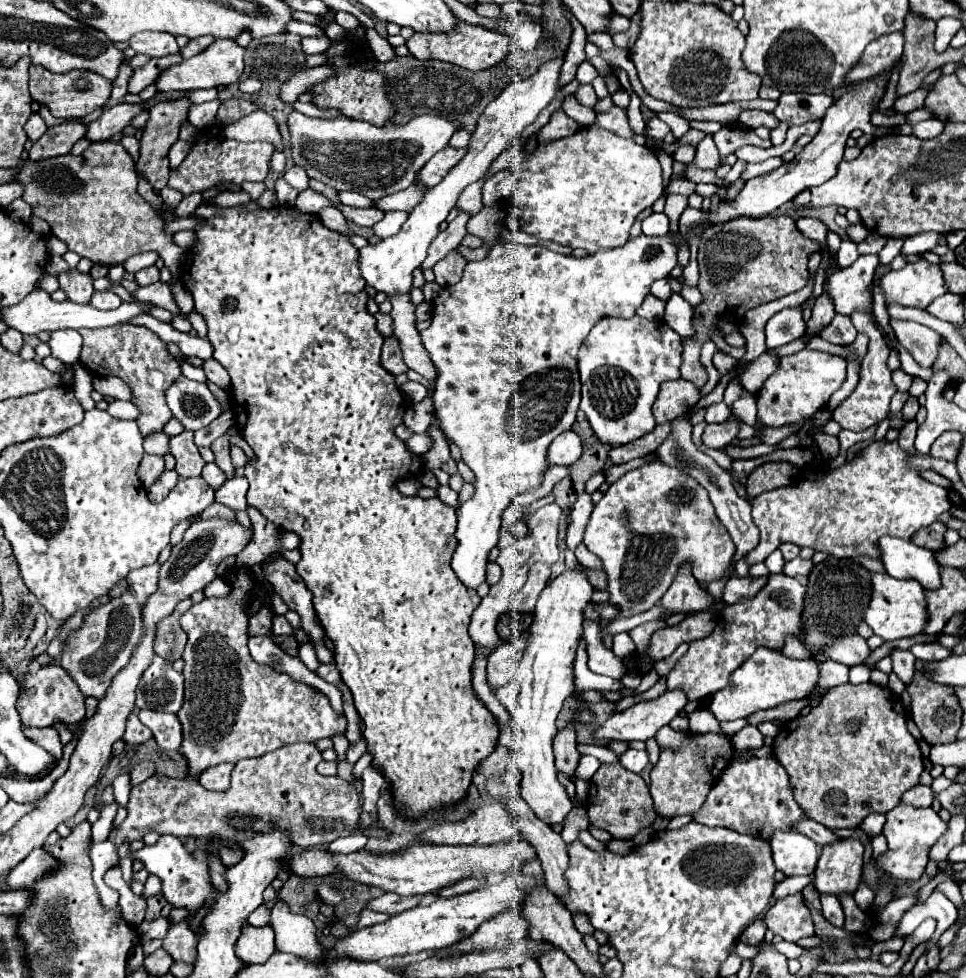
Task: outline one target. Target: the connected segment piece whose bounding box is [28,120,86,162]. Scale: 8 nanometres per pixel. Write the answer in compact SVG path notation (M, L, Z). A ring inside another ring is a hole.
M66 120L58 126L52 126L38 142L34 142L28 160L38 162L54 156L64 156L70 152L74 142L84 138L84 132L86 132L86 126L80 120Z

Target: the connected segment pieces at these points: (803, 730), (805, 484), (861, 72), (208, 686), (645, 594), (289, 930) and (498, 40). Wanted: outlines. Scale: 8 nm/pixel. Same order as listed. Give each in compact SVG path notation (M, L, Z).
M872 682L858 686L836 686L836 690L830 690L822 698L822 704L812 708L808 716L798 716L790 722L784 722L778 736L774 738L774 758L788 772L794 800L810 820L830 830L856 828L872 812L890 812L900 802L902 794L918 784L918 778L924 770L918 742L906 730L906 716L900 698L896 710L892 704L892 694L884 692L886 690L882 686Z
M880 440L866 446L860 456L856 456L852 462L846 462L834 472L822 472L822 466L814 466L808 468L804 476L794 484L756 496L752 500L752 518L760 530L760 542L758 548L754 548L750 556L746 556L746 560L750 564L764 562L766 556L774 552L782 542L792 542L800 548L810 546L814 550L828 552L836 558L848 558L858 554L878 558L878 554L874 552L874 540L878 540L878 536L888 534L908 540L918 528L936 522L942 512L950 510L948 492L946 488L920 478L920 472L906 464L906 456L908 454L900 450L898 442Z
M902 32L884 34L878 40L872 40L862 52L858 64L846 74L842 88L848 88L860 80L868 80L870 76L876 76L878 72L882 72L882 68L892 66L892 62L902 56L902 50L904 50Z
M246 568L232 570L226 580L232 586L230 596L226 598L204 598L200 604L194 604L182 618L180 626L188 634L188 644L182 660L186 662L184 674L184 706L180 708L182 724L182 746L180 754L186 758L188 776L204 772L210 766L232 762L236 764L242 758L258 758L276 748L294 744L294 742L316 742L320 738L334 738L336 734L346 734L346 716L332 710L324 694L314 692L314 688L292 680L288 674L274 670L268 664L258 664L252 660L248 650L248 616L242 612L244 604L252 598L254 580Z
M660 462L644 464L636 470L626 472L620 480L610 484L604 498L594 506L594 512L586 524L586 532L582 538L584 546L596 554L602 562L602 570L608 576L606 592L610 594L608 604L620 610L620 616L634 616L650 610L660 602L664 592L670 588L678 568L688 564L692 568L692 576L698 584L712 584L724 576L734 576L734 552L736 546L720 524L706 490L686 476L686 472L678 468L670 468Z
M280 900L274 902L270 924L276 930L276 946L280 952L302 956L310 962L322 962L326 950L316 940L316 926L302 914L292 914Z
M458 24L458 28L454 28L454 32L448 32L446 36L438 36L438 34L420 34L416 32L406 46L410 48L414 58L420 60L440 60L440 62L450 62L462 68L468 68L472 72L478 72L482 68L492 68L494 64L502 62L506 58L506 52L510 52L510 48L514 48L514 40L506 34L498 34L492 30L486 30L482 26L472 26L472 24Z

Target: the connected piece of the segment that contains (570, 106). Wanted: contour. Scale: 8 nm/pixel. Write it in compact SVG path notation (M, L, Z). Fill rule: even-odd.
M572 94L566 96L566 100L564 100L564 104L562 104L562 110L564 110L574 122L578 122L580 126L592 126L594 120L596 120L596 112L590 110L590 108L586 108L586 106L582 106L582 104L578 104Z

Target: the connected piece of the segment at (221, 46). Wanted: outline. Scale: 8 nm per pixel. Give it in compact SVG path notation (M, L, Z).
M218 38L210 48L204 52L196 54L190 60L182 60L180 64L174 64L166 68L156 78L156 90L158 92L188 92L188 90L206 90L206 88L218 88L218 86L228 86L240 80L244 72L244 48L240 48L234 40L228 38Z

